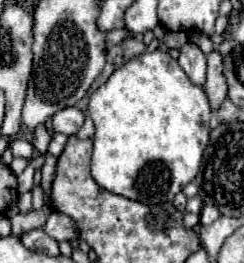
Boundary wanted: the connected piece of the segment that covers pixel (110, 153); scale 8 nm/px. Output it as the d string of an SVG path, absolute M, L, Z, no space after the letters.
M154 50L134 56L120 66L104 86L100 86L88 102L88 116L94 120L94 154L92 154L92 178L114 194L138 200L142 204L172 202L182 188L198 174L204 148L210 134L210 104L202 86L190 82L178 60L170 54Z

